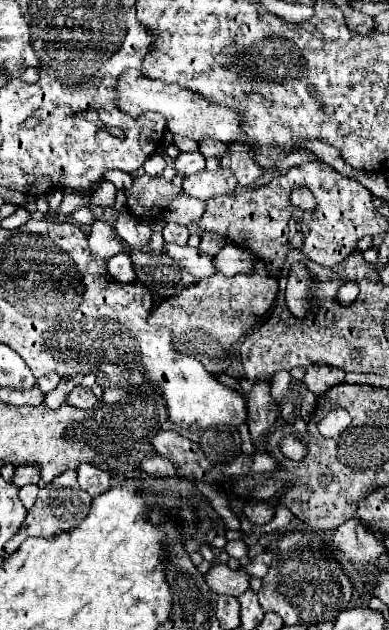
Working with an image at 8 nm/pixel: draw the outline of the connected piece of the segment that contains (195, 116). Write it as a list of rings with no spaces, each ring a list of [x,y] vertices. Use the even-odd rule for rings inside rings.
[[[126,70],[120,76],[116,90],[118,90],[118,102],[126,114],[134,118],[146,110],[162,112],[166,116],[166,128],[172,134],[190,136],[194,140],[212,136],[224,144],[230,140],[242,140],[242,116],[238,116],[234,108],[204,102],[202,96],[198,96],[198,92],[188,92],[188,88],[182,88],[180,84],[162,84],[160,80],[140,76],[138,70]]]

